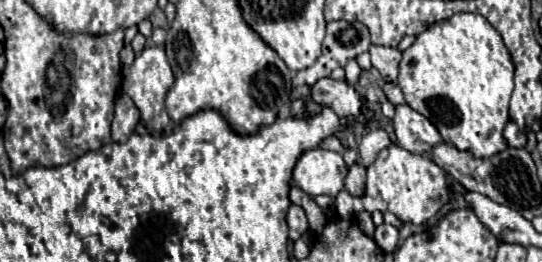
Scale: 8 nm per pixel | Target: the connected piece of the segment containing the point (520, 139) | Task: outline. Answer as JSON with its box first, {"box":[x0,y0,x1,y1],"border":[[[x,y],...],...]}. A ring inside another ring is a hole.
{"box":[503,122,525,148],"border":[[[513,122],[505,124],[505,128],[503,128],[503,138],[507,140],[509,146],[515,146],[515,148],[521,148],[521,146],[525,144],[525,136],[519,132],[519,128],[517,128]]]}

